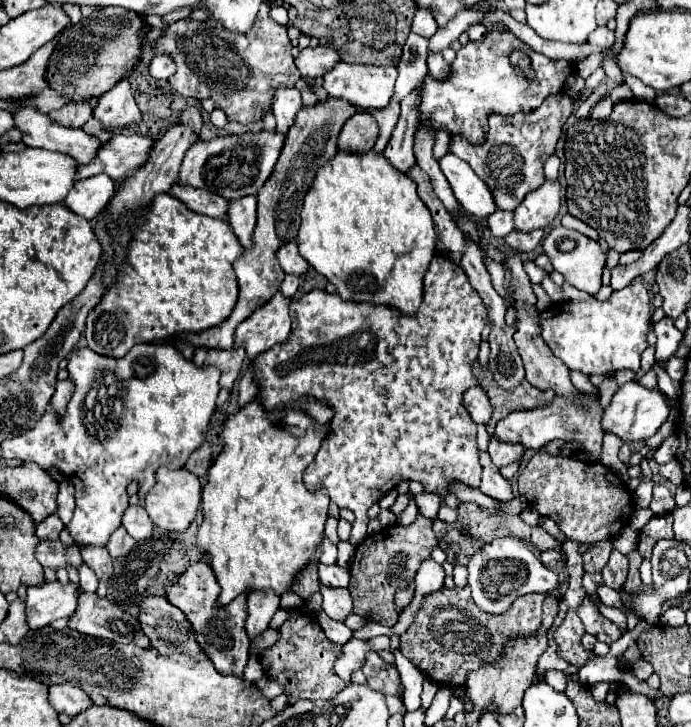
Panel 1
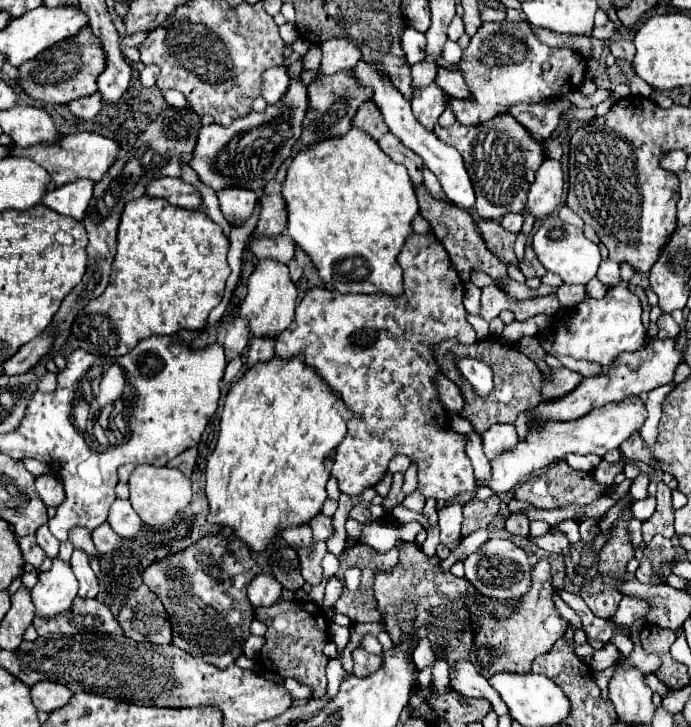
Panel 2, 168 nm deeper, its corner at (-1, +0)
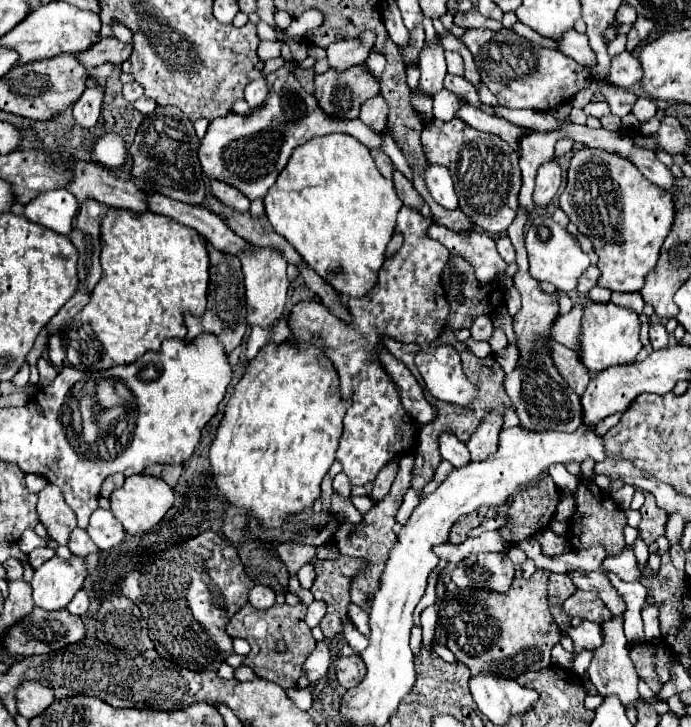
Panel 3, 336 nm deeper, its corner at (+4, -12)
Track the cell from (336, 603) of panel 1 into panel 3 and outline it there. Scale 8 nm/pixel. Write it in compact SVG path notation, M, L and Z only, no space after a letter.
M284 542L284 544L278 546L278 556L286 564L288 572L292 576L296 576L298 570L304 564L308 564L310 560L316 558L316 548L314 546L306 546L306 544L298 544L298 542Z

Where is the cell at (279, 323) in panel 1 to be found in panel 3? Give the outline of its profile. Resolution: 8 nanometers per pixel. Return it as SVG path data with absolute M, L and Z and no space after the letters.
M254 248L244 250L240 256L242 260L242 272L244 272L244 286L246 286L246 320L250 326L262 326L272 328L284 312L286 304L286 292L288 292L288 278L286 278L286 262L282 260L280 252L266 250L266 248Z

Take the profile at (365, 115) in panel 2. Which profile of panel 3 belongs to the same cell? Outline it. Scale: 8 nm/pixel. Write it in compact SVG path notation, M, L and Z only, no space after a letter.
M378 94L370 100L366 100L366 104L362 104L362 108L360 108L358 118L374 132L382 132L386 128L386 120L388 120L388 108L386 108L386 102L382 100L382 96Z

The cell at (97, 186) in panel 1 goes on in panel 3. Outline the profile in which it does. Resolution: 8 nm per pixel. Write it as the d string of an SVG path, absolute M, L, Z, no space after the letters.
M66 188L46 192L46 196L38 196L24 206L24 216L40 226L46 226L58 234L68 234L76 212L78 212L78 198L72 196Z

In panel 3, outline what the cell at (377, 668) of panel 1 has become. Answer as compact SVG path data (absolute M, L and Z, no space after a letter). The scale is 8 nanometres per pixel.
M338 656L334 660L334 672L336 672L338 682L344 688L354 688L366 676L366 666L364 666L364 660L360 656L348 656L348 658Z

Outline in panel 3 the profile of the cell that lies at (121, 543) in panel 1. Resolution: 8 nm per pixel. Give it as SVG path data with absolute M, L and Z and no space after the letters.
M76 528L76 530L70 534L68 548L70 548L76 556L88 556L88 554L92 554L92 552L100 552L100 550L96 548L96 544L90 540L88 532L86 532L86 530L80 530L80 528Z

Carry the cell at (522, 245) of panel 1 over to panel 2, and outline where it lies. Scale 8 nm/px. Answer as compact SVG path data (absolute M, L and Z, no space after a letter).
M475 220L475 226L483 242L487 244L487 250L493 256L497 256L501 262L515 262L513 244L515 244L517 234L505 232L503 226L495 220Z

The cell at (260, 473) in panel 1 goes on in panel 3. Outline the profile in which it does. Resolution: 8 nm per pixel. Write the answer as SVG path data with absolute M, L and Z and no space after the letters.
M284 342L280 346L266 346L246 368L246 374L234 386L234 392L224 408L224 416L210 446L210 466L216 484L216 496L234 504L234 508L248 510L262 528L280 528L290 516L312 508L320 498L320 484L334 462L338 450L344 416L350 400L340 396L338 376L326 356L318 360L318 350L302 350L296 344Z

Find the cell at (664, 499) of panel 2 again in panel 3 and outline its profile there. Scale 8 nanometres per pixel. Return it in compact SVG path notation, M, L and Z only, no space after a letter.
M650 494L646 496L646 502L644 502L644 506L640 508L640 512L642 512L642 522L640 522L640 526L638 526L640 538L642 538L648 546L652 546L652 544L656 544L656 540L658 540L660 536L666 534L668 512L662 510L662 508L658 508L654 496L650 496Z

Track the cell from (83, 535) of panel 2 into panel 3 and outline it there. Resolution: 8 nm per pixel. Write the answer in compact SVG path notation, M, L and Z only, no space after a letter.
M48 484L38 492L38 518L46 526L48 534L60 544L66 546L70 540L70 532L76 528L76 516L64 502L62 494L54 484Z

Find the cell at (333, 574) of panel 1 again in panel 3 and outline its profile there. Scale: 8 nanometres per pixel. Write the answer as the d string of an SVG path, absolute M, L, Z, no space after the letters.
M314 600L310 606L308 606L308 614L306 614L306 624L310 626L310 628L314 628L314 626L318 626L320 624L320 620L324 618L324 614L326 614L326 602L322 602L322 600Z

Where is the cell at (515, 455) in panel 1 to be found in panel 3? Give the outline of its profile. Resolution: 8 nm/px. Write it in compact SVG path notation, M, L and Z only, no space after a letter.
M498 412L486 414L486 420L482 420L482 426L466 442L472 454L472 460L486 460L490 454L498 450L500 430L502 430L502 416L498 416Z

